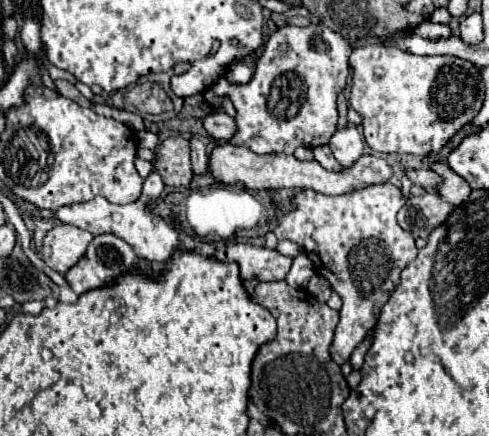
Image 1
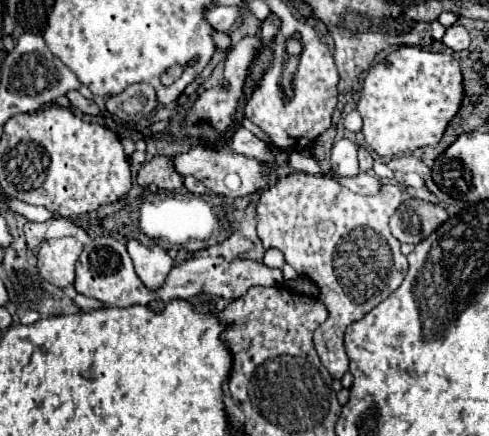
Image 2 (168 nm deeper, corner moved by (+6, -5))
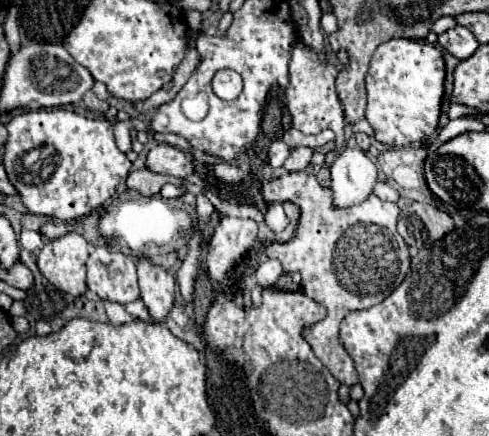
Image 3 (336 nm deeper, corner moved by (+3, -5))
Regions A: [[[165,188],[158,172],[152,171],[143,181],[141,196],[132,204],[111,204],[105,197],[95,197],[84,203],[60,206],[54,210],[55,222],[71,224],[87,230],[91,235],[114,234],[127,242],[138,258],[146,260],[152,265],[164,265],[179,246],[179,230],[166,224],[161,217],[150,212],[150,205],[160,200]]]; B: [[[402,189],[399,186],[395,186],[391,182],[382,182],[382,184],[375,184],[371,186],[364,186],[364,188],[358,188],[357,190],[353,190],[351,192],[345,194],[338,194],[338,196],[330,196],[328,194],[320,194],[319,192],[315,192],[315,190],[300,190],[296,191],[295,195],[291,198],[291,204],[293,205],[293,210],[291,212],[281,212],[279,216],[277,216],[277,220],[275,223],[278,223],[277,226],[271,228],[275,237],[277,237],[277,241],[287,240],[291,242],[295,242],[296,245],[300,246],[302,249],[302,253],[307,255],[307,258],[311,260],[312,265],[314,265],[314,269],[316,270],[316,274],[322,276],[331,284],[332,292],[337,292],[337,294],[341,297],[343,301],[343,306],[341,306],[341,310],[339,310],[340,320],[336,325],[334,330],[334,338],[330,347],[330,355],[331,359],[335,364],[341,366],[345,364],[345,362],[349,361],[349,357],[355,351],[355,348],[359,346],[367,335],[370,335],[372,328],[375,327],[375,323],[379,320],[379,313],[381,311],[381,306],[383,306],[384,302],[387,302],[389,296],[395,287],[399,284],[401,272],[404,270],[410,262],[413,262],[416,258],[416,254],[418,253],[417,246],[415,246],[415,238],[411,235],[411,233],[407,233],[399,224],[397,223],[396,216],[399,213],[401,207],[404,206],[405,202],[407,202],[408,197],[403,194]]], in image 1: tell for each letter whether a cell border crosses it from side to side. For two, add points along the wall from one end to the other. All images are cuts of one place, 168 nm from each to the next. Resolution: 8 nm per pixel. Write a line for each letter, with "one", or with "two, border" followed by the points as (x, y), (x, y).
A: one
B: one

